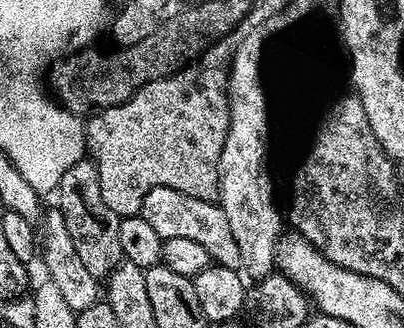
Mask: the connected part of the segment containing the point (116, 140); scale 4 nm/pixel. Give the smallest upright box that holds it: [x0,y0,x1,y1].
[85,76,225,216]

